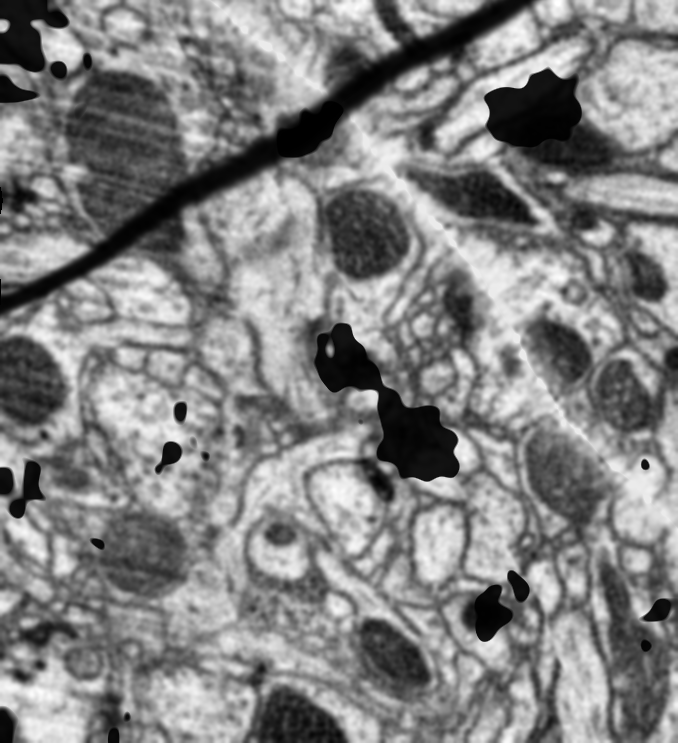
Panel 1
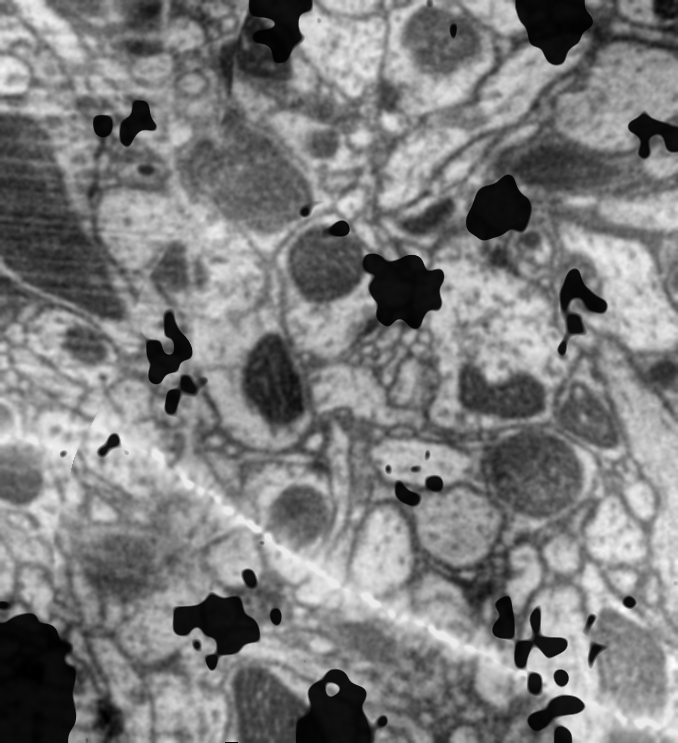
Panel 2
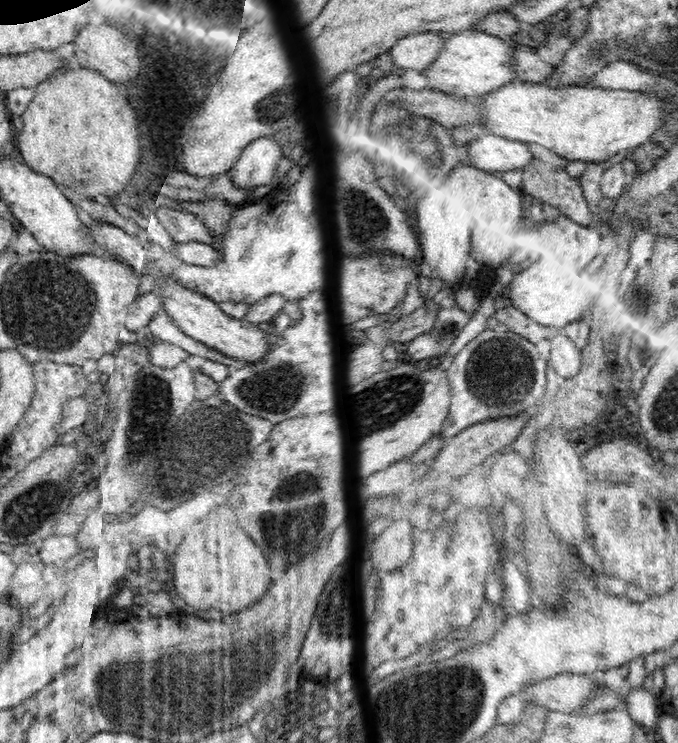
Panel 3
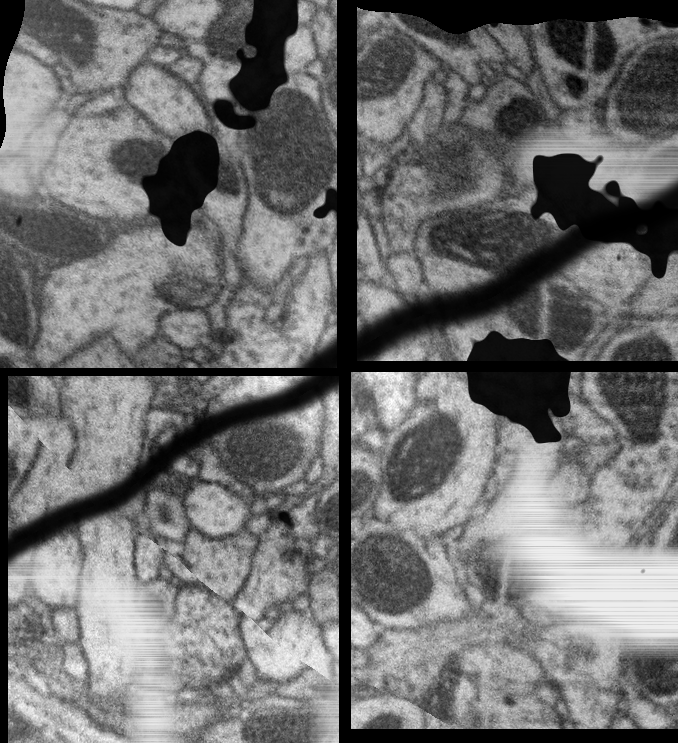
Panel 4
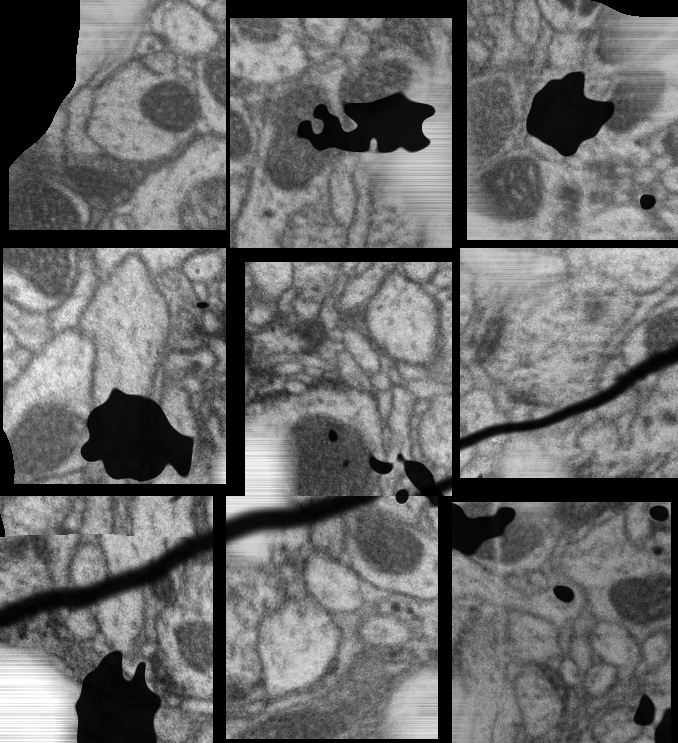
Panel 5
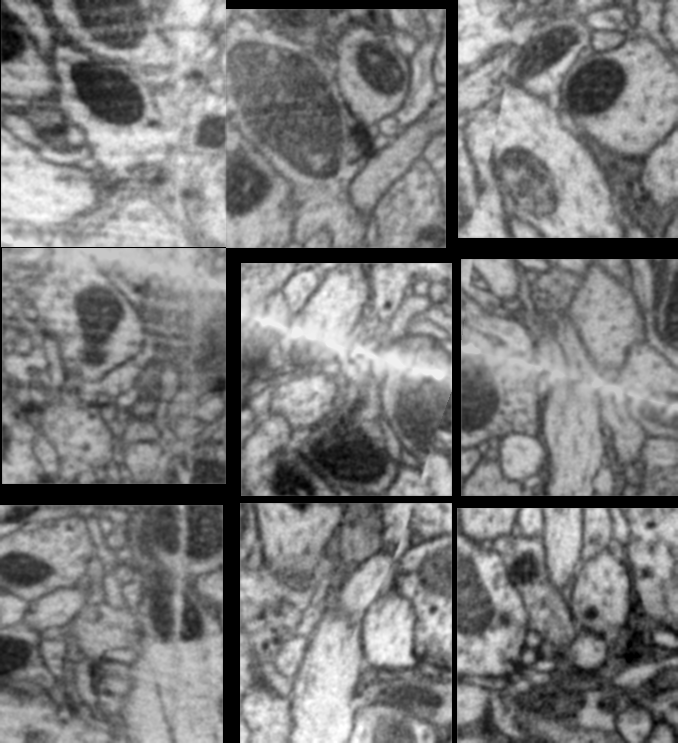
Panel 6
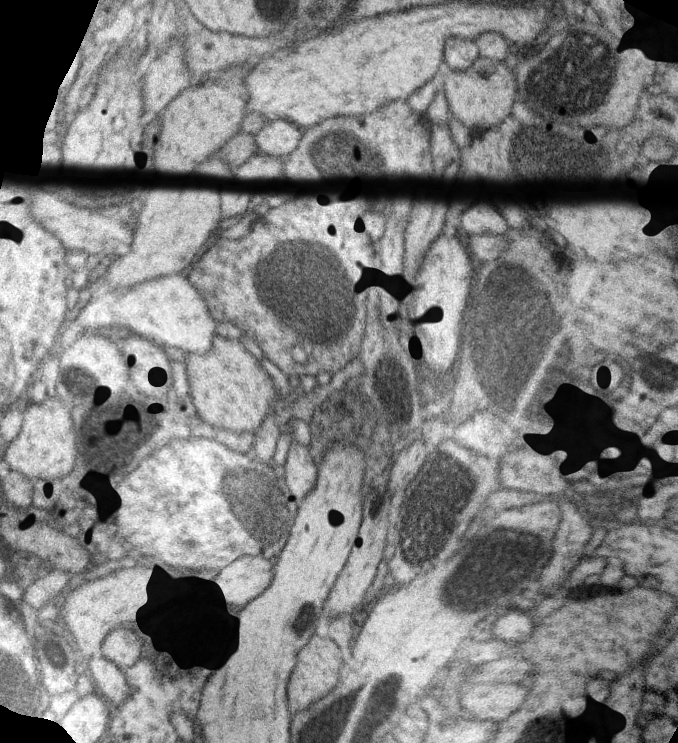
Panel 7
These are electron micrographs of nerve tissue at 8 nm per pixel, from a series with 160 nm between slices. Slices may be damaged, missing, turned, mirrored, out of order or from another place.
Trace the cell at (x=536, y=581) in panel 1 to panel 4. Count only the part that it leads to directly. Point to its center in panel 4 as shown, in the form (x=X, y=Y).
(x=147, y=550)

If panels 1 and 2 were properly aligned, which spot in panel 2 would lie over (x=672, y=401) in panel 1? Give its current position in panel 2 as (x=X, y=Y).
(x=652, y=426)

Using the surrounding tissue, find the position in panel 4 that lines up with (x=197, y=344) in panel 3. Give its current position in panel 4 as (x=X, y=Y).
(x=390, y=287)

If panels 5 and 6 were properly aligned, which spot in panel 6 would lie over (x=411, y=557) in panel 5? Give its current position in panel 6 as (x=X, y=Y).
(x=279, y=577)

